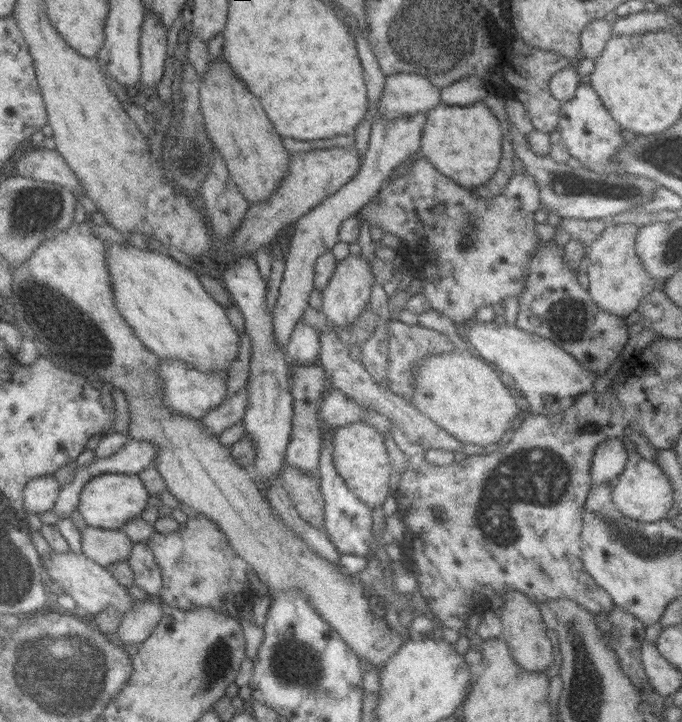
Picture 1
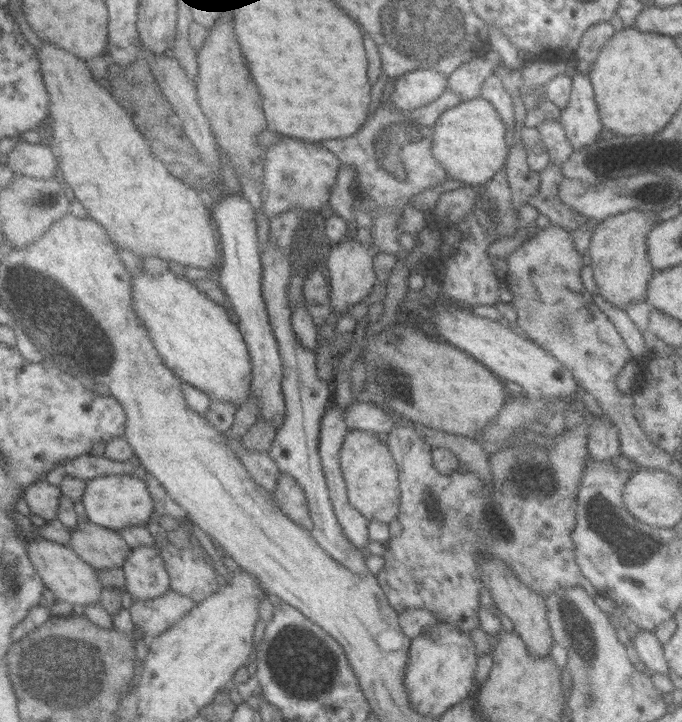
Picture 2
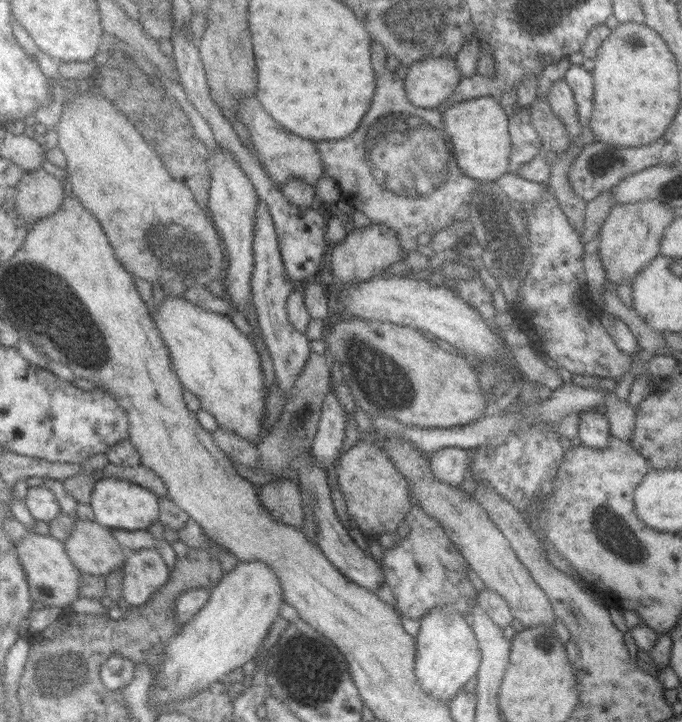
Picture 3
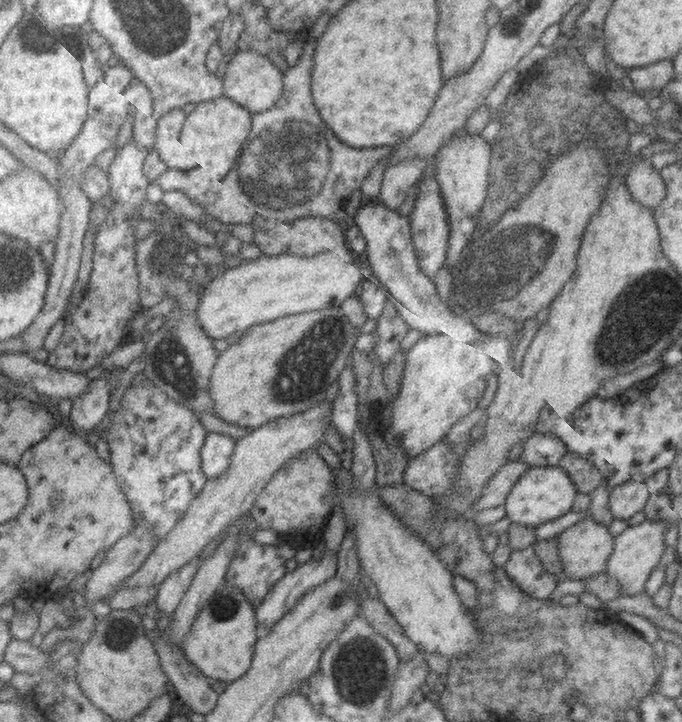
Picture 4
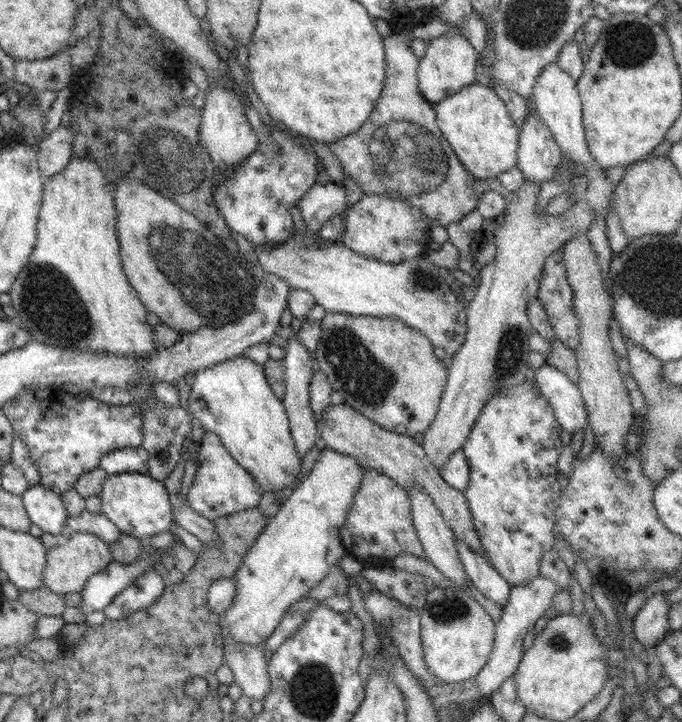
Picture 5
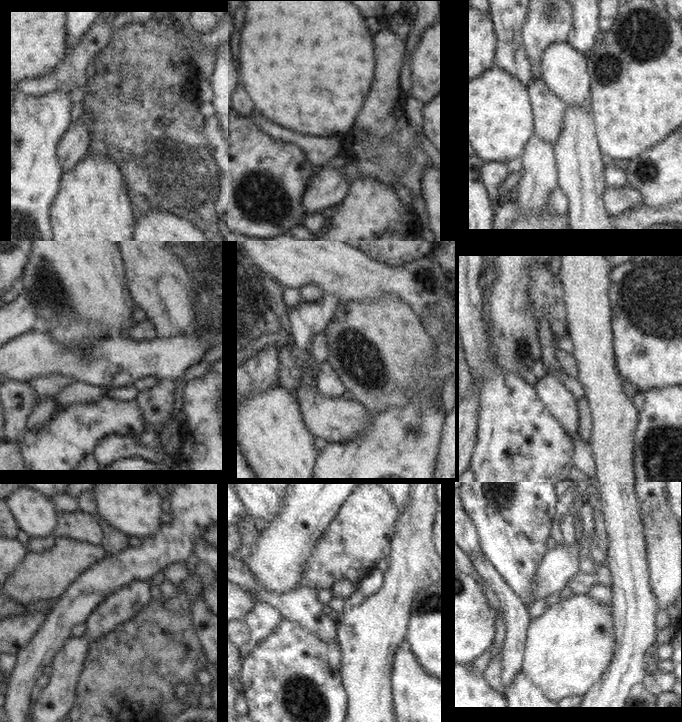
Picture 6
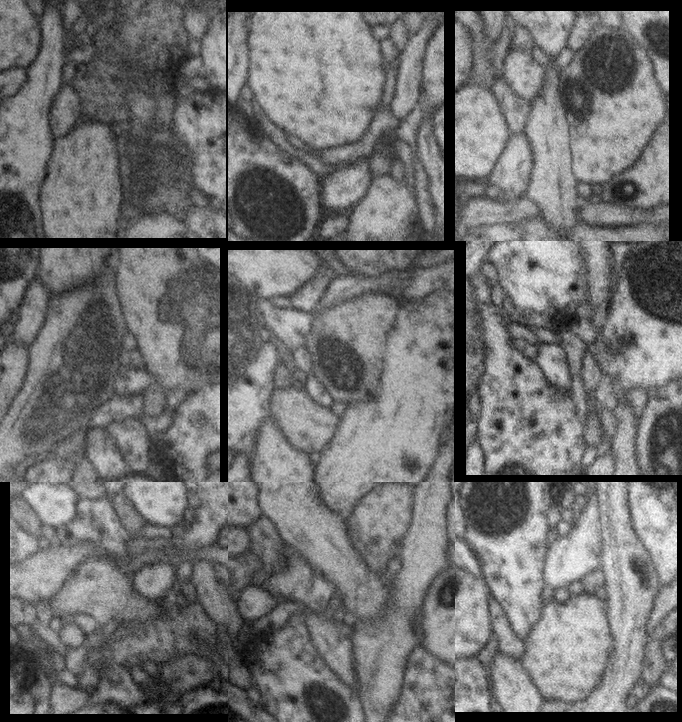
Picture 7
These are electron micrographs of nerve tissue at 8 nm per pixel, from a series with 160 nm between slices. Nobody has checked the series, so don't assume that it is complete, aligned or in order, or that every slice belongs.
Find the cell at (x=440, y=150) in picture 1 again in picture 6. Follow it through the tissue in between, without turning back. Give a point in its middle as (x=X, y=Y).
(x=495, y=111)

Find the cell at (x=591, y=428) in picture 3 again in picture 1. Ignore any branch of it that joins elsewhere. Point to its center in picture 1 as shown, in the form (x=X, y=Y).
(x=608, y=460)

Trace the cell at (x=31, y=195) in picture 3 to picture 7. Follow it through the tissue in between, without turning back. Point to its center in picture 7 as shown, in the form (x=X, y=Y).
(x=65, y=109)

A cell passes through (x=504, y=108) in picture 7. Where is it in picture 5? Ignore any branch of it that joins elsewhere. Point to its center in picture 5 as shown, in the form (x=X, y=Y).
(x=538, y=156)

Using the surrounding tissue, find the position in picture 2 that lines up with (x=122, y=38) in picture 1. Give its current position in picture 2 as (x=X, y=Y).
(x=122, y=38)

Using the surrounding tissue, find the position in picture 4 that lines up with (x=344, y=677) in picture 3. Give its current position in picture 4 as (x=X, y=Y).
(x=326, y=669)

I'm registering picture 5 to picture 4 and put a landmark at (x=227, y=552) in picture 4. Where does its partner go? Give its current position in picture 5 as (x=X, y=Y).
(x=443, y=560)

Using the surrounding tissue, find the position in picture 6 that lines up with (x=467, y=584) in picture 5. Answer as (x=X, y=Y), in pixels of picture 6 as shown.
(x=466, y=569)

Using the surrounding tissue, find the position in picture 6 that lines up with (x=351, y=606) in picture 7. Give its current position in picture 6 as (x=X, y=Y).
(x=337, y=609)

